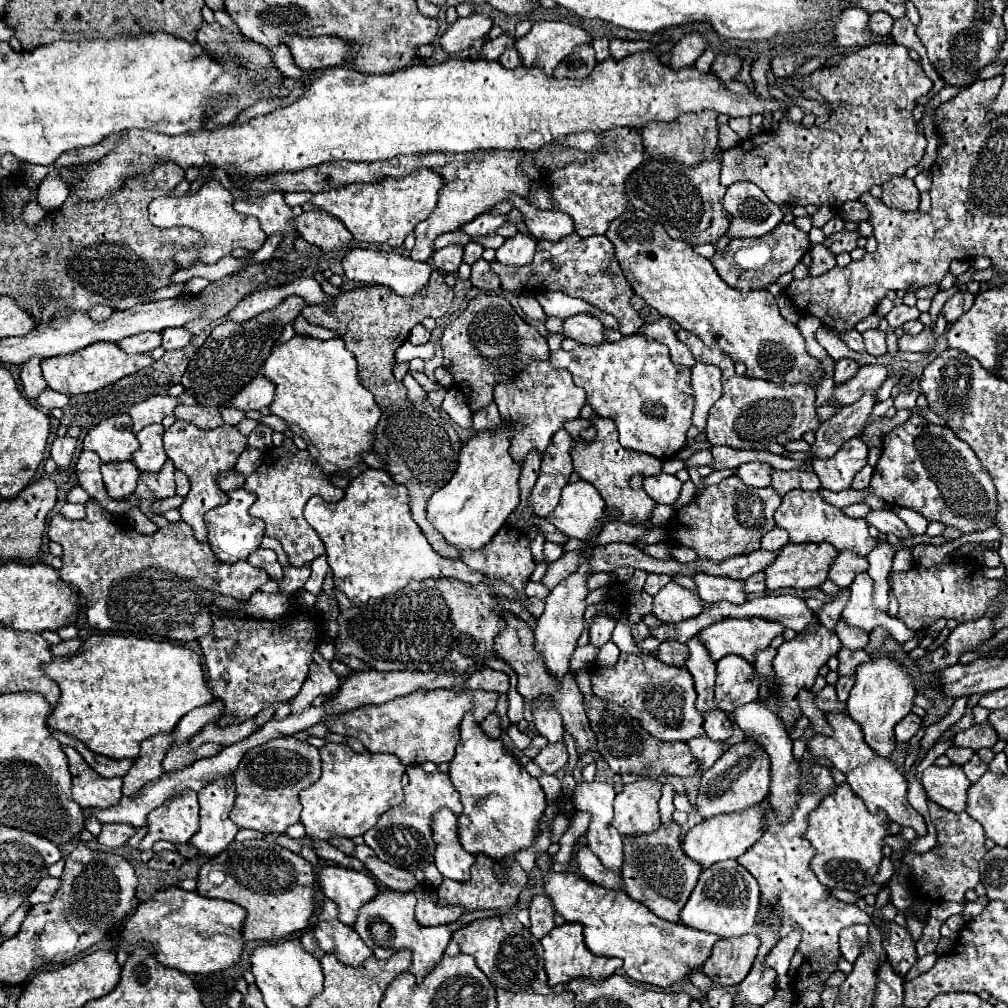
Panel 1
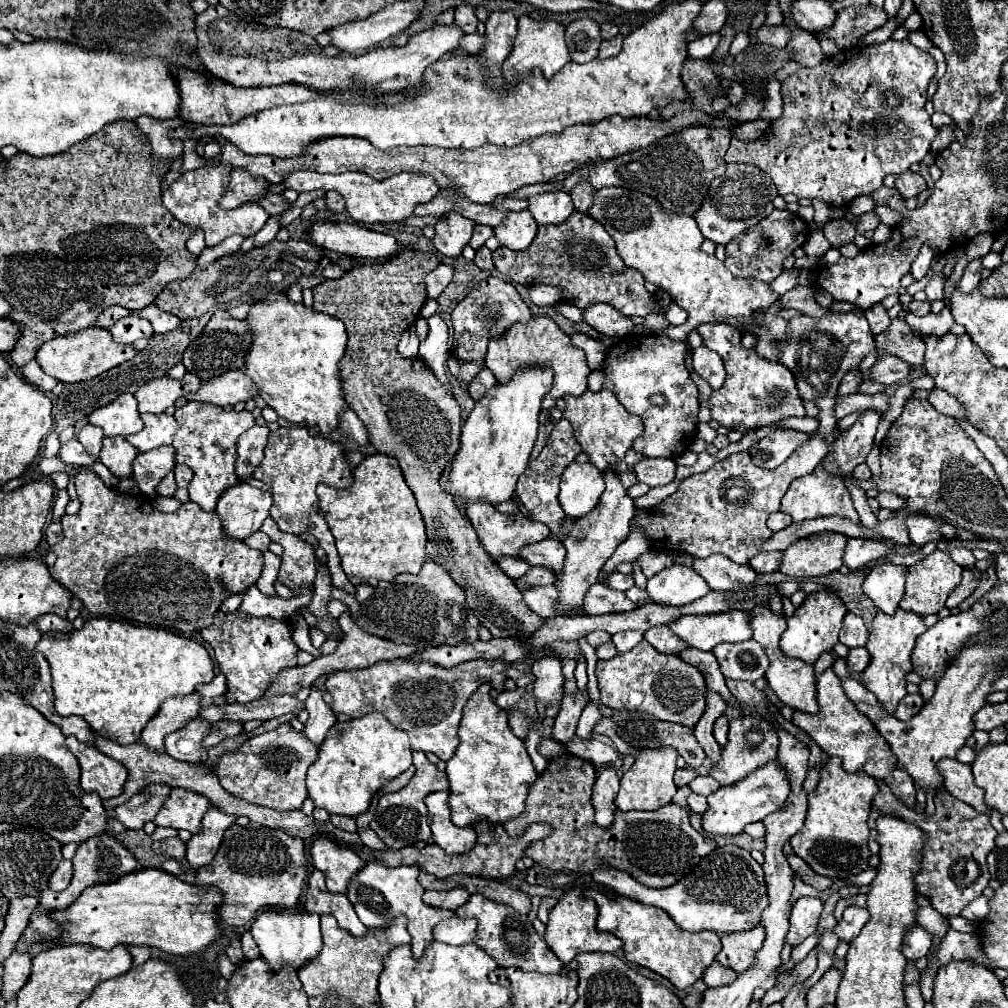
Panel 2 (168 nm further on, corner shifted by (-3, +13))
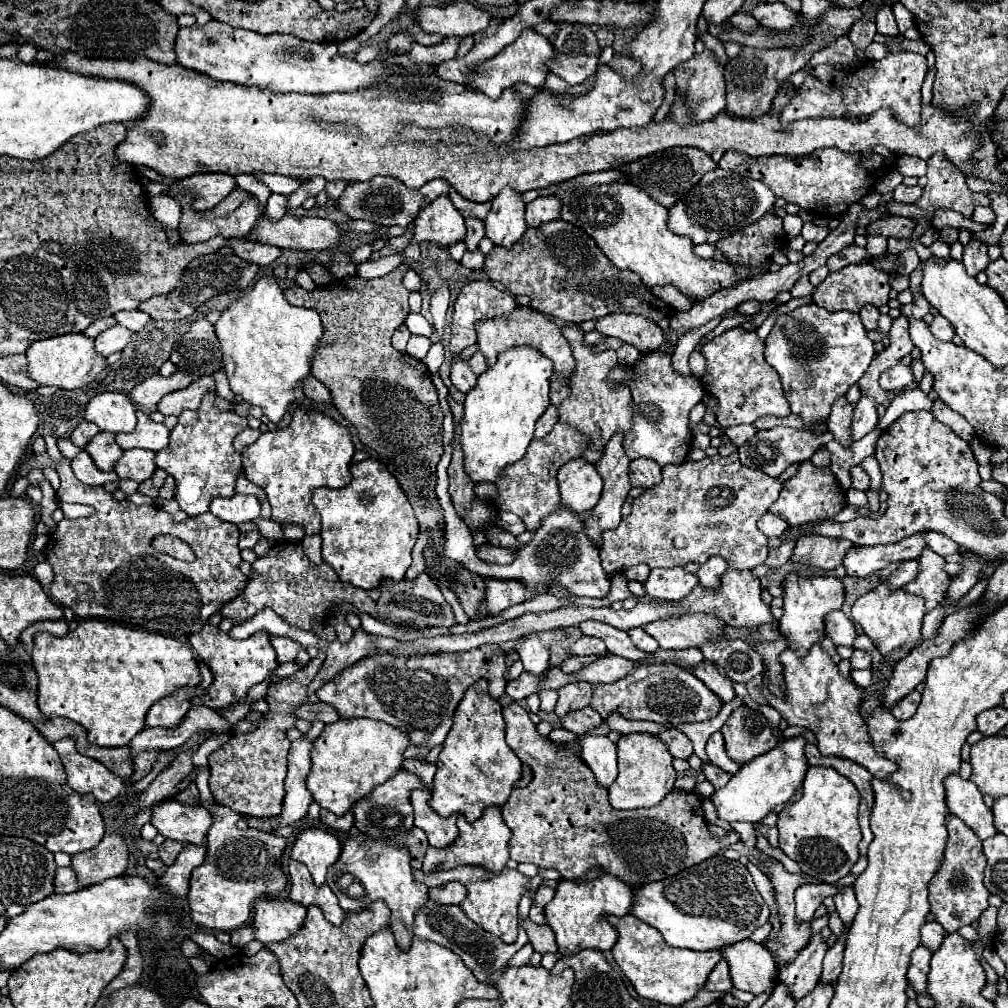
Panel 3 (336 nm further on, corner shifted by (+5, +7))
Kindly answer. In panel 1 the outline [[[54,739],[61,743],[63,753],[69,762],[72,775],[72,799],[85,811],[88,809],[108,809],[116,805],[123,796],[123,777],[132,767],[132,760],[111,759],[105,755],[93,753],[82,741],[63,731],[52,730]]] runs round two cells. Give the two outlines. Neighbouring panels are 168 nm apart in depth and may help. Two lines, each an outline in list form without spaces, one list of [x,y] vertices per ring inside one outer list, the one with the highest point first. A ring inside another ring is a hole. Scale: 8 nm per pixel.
[[[52,730],[54,739],[57,739],[61,746],[71,746],[83,756],[85,762],[89,764],[91,769],[94,769],[101,777],[125,777],[128,774],[129,768],[132,767],[132,760],[126,759],[111,759],[105,755],[98,755],[93,753],[91,749],[87,748],[82,741],[72,737],[63,731]]]
[[[62,746],[72,775],[72,799],[85,811],[108,809],[123,796],[122,777],[101,777],[74,747]]]

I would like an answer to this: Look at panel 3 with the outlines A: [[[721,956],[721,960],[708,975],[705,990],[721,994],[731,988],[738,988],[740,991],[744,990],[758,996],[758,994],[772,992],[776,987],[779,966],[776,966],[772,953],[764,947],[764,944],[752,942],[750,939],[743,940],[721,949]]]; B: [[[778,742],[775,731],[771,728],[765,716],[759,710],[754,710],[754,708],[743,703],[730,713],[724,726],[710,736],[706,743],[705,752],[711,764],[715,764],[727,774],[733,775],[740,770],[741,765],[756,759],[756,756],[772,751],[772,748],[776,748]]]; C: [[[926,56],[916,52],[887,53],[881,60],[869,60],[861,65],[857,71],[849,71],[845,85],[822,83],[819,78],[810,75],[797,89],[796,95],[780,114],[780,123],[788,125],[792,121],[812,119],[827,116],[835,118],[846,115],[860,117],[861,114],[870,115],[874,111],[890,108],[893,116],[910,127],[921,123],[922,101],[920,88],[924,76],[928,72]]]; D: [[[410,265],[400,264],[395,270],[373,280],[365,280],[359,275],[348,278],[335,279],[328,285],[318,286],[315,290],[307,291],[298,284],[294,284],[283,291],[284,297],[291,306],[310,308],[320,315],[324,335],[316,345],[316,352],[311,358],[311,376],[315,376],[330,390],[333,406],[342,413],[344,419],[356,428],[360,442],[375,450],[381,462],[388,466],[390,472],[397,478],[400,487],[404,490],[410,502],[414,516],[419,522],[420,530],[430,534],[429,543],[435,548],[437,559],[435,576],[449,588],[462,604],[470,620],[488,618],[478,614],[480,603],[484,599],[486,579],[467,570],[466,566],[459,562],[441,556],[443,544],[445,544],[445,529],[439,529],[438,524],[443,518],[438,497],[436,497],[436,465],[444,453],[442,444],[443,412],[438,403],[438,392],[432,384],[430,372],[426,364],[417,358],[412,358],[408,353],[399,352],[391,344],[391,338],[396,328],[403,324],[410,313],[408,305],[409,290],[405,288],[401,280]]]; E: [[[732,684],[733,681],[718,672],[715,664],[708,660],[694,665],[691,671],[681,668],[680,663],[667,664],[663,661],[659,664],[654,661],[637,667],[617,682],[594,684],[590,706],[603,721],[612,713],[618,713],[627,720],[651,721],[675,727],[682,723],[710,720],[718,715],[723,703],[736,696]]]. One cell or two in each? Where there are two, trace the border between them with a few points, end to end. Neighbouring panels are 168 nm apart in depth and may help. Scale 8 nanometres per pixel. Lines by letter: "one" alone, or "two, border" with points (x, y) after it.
A: two, border (723, 956), (727, 963), (733, 987)
B: two, border (718, 731), (721, 733), (727, 755), (741, 764)
C: one
D: one
E: two, border (690, 671), (707, 687), (723, 702)

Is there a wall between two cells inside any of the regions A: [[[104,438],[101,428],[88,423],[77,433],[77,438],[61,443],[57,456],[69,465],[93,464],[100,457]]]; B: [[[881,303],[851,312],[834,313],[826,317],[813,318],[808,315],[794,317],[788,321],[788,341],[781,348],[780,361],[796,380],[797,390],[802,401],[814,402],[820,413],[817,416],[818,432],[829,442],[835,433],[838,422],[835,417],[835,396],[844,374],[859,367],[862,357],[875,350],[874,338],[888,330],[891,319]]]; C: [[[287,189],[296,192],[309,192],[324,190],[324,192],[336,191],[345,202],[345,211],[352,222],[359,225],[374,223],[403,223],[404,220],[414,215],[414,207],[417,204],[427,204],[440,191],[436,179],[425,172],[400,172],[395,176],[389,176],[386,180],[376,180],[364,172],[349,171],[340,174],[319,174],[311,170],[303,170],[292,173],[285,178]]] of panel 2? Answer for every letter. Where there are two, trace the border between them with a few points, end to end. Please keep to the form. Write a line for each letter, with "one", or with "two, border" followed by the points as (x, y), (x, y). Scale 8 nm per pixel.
A: two, border (77, 437), (83, 448), (97, 459)
B: two, border (862, 309), (863, 316), (874, 337)
C: one

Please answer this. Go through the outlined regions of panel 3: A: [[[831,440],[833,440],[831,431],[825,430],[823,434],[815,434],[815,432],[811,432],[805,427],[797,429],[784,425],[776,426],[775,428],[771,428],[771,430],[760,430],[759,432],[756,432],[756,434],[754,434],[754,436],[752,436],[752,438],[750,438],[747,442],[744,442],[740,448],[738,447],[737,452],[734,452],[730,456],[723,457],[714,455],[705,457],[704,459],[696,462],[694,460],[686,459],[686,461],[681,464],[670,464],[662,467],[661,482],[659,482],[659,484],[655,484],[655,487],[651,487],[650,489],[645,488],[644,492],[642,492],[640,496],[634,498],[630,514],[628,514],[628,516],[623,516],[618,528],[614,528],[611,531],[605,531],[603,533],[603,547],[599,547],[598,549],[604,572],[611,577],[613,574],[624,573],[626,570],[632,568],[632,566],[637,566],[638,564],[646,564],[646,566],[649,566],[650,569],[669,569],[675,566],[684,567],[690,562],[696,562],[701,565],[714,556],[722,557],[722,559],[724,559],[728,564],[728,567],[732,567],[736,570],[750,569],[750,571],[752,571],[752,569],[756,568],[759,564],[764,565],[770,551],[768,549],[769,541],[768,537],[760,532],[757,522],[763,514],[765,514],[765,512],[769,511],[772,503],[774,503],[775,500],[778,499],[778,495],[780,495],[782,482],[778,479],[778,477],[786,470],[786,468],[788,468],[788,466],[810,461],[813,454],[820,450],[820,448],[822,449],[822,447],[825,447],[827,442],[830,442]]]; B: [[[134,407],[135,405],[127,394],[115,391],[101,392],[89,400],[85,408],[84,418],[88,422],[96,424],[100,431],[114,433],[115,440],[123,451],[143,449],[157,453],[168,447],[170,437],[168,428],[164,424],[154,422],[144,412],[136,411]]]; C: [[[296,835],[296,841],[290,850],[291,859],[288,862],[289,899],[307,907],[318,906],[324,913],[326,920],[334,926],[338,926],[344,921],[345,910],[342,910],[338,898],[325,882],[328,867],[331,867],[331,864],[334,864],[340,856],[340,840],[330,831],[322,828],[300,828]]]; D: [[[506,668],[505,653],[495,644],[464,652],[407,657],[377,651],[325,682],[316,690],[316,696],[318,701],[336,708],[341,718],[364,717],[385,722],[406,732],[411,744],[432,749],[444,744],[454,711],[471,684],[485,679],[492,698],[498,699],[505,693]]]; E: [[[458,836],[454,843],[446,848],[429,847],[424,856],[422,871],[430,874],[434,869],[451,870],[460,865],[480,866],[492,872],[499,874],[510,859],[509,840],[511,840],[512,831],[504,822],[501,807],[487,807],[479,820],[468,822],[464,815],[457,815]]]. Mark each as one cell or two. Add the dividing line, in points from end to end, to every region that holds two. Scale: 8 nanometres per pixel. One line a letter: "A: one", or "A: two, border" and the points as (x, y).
A: two, border (737, 452), (738, 459), (747, 467), (752, 467), (763, 471), (767, 475), (777, 477)
B: two, border (137, 411), (135, 413), (136, 423), (133, 428), (127, 432), (119, 431), (115, 435)
C: two, border (291, 859), (302, 862), (307, 868), (311, 879), (317, 885), (325, 883)
D: one
E: one

